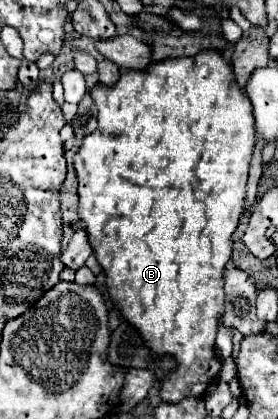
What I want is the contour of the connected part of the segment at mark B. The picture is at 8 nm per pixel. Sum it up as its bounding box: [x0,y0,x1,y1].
[75,49,255,403]

